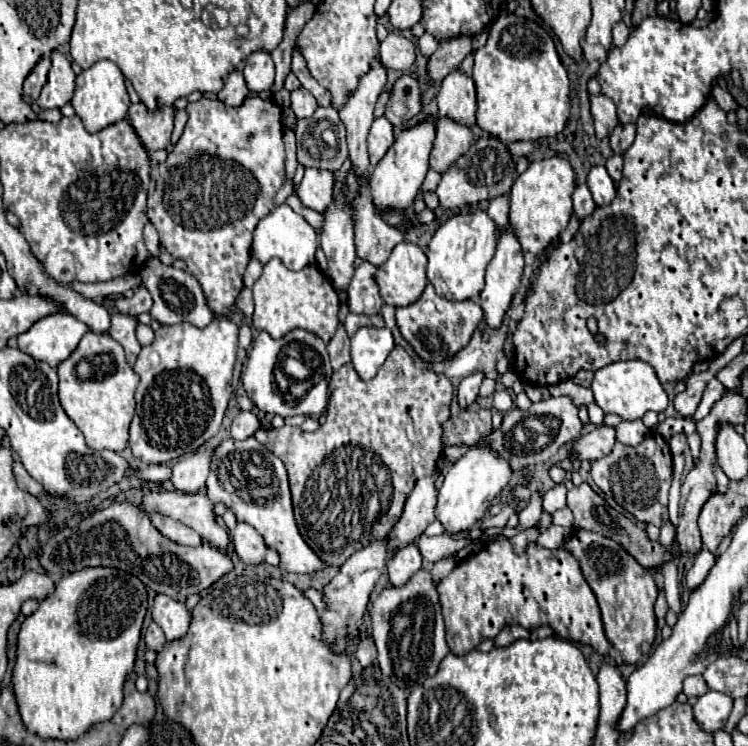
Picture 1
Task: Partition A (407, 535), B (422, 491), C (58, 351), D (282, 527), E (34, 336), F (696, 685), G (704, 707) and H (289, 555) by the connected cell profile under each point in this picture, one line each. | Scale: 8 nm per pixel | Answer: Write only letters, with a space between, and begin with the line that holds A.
A B
C E
D H
F
G

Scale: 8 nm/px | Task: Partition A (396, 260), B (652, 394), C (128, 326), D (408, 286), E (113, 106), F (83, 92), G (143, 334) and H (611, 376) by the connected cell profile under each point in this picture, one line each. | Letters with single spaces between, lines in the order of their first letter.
A D
B H
C
E F
G

